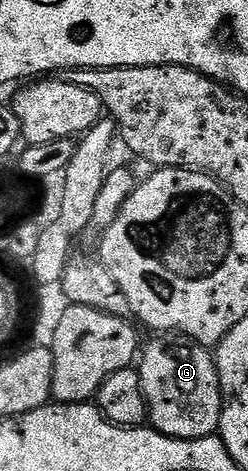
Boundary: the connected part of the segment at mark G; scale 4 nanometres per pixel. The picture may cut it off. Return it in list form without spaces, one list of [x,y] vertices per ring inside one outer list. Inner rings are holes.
[[[165,333],[160,337],[153,337],[149,344],[144,344],[139,355],[139,370],[141,372],[141,384],[145,400],[149,406],[148,422],[154,431],[161,431],[173,439],[206,439],[208,435],[214,434],[221,426],[221,386],[219,385],[219,373],[217,372],[217,361],[214,352],[208,347],[203,347],[199,343],[192,342],[184,337],[178,337],[173,333]]]

